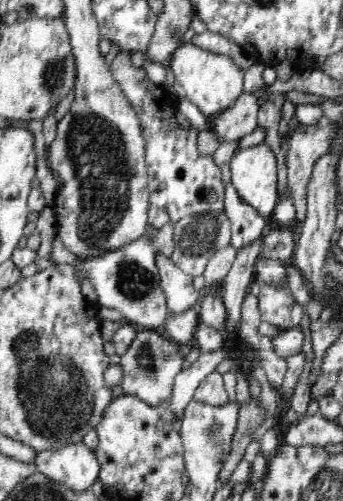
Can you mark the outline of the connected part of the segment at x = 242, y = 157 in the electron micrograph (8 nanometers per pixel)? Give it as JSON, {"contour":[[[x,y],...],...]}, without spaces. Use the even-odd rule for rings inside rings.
{"contour":[[[264,142],[255,144],[254,147],[242,148],[234,153],[227,166],[231,171],[230,182],[237,188],[238,196],[261,213],[262,218],[271,216],[275,206],[279,203],[278,187],[276,186],[278,183],[276,156],[272,149]]]}

